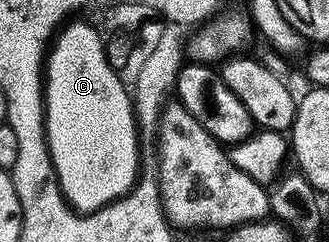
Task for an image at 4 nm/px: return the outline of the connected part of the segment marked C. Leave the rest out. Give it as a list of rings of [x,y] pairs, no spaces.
[[[73,21],[56,33],[45,58],[44,124],[48,151],[65,202],[73,210],[90,215],[134,188],[140,170],[140,132],[131,93],[110,60],[103,36],[88,23]]]

